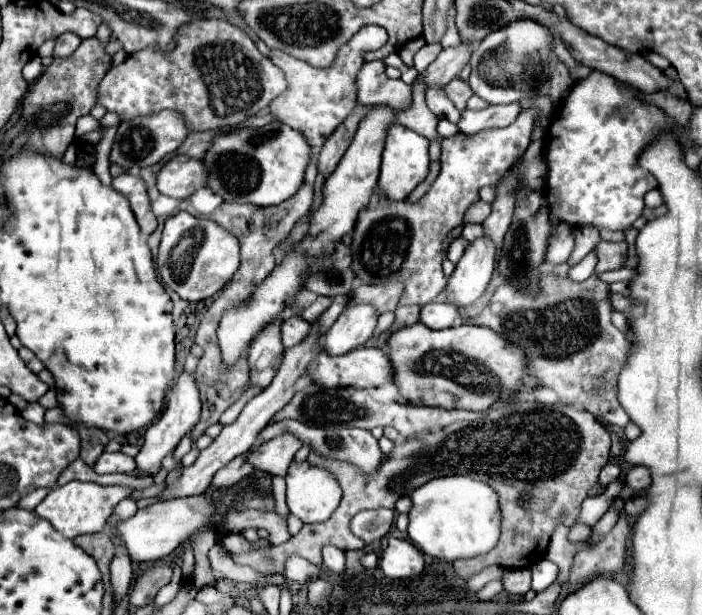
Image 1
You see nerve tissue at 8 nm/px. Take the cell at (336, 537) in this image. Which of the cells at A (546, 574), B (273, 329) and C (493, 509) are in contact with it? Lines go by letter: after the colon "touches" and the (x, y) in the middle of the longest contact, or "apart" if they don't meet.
A: touches (538, 561)
B: apart
C: touches (459, 474)

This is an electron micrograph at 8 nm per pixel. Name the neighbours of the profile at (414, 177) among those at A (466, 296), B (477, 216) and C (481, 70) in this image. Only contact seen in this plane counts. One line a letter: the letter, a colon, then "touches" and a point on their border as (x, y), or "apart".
A: apart
B: apart
C: apart

